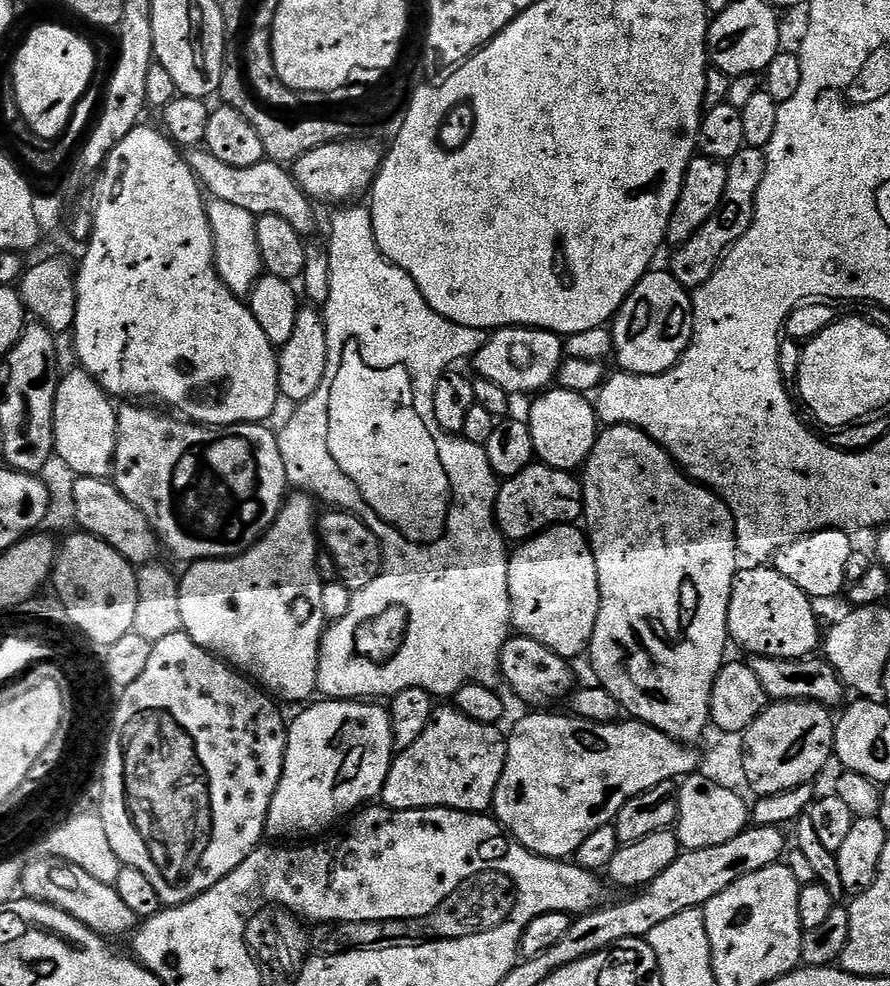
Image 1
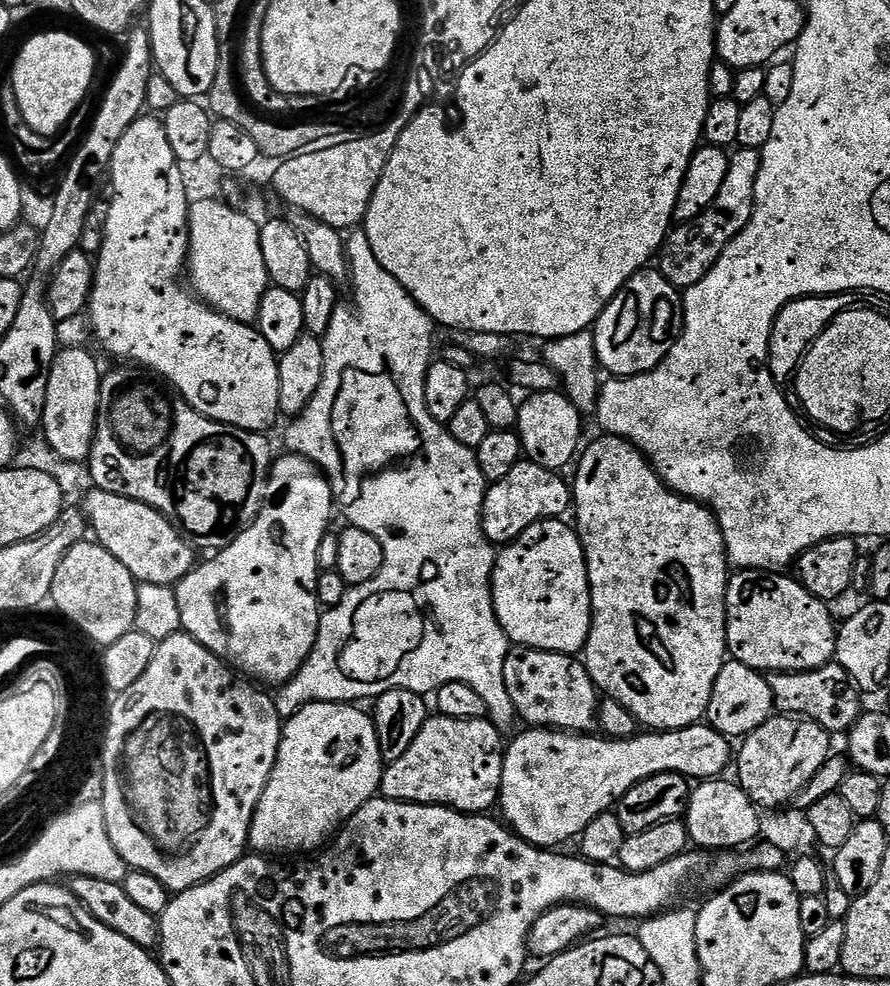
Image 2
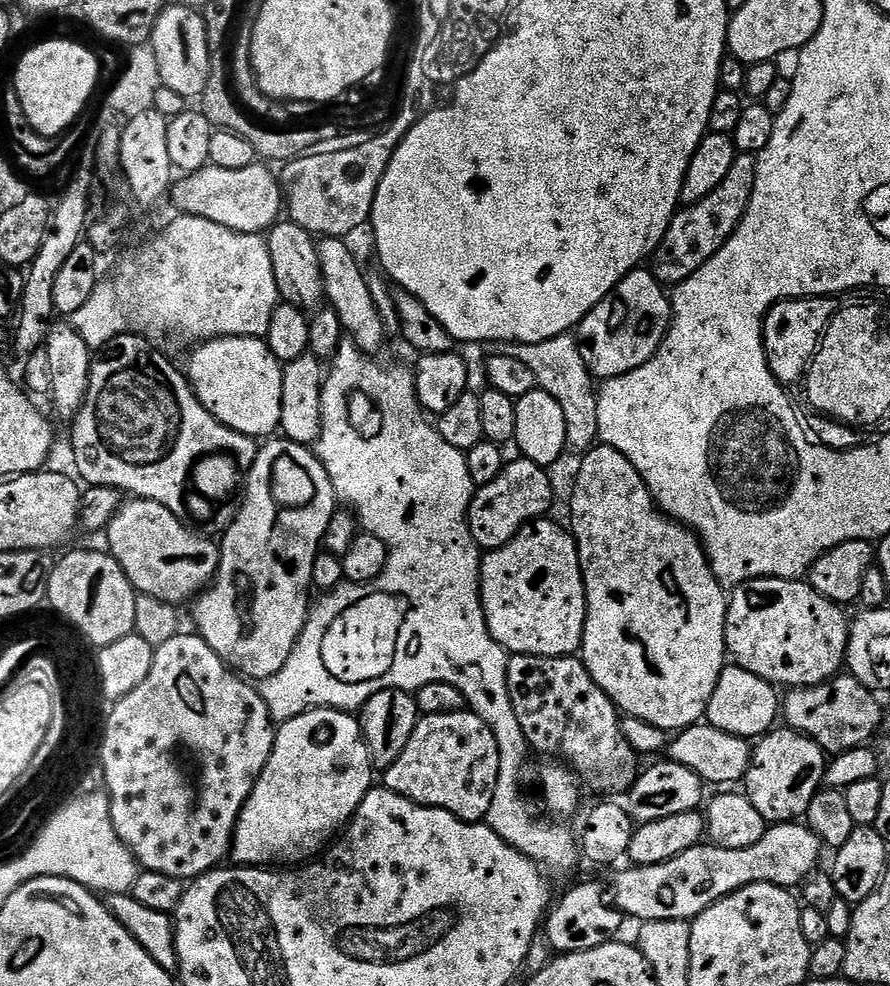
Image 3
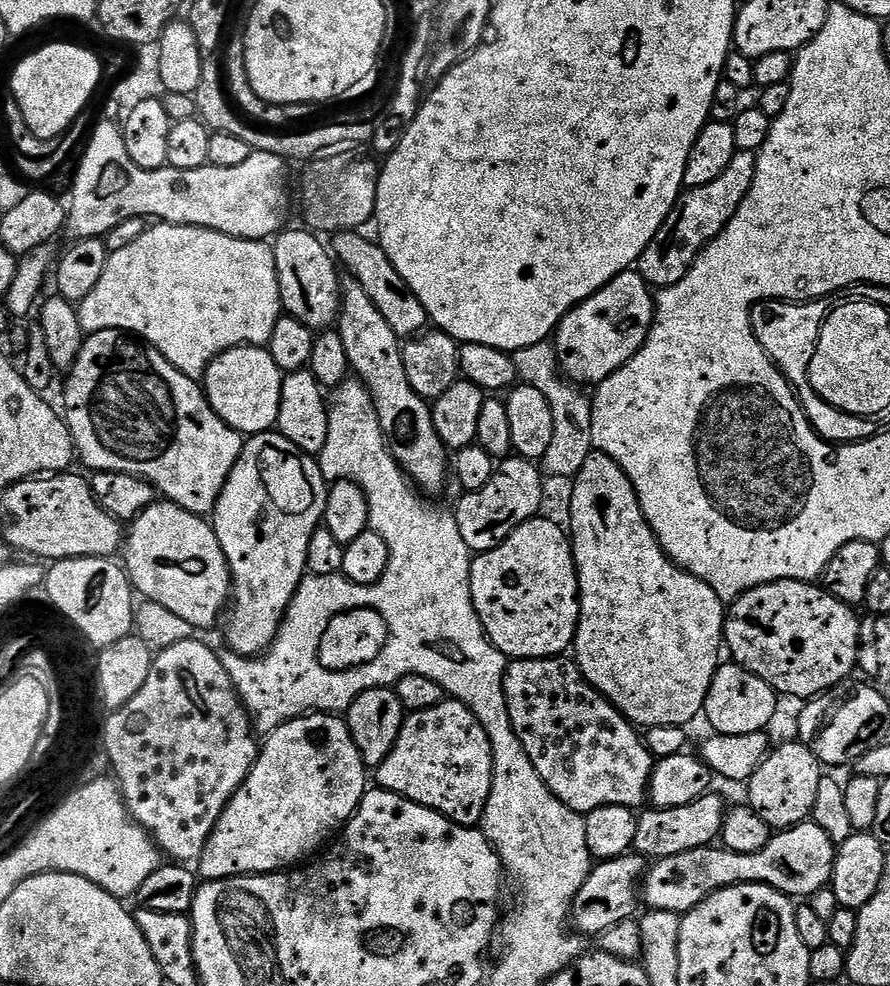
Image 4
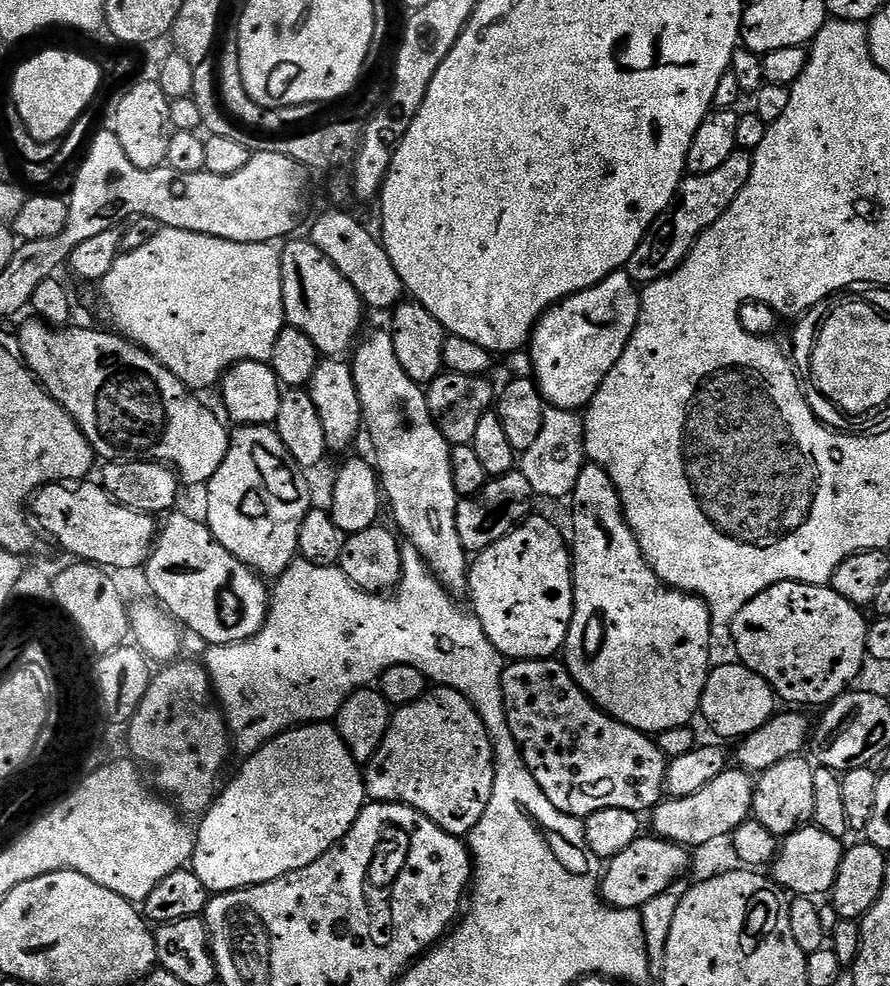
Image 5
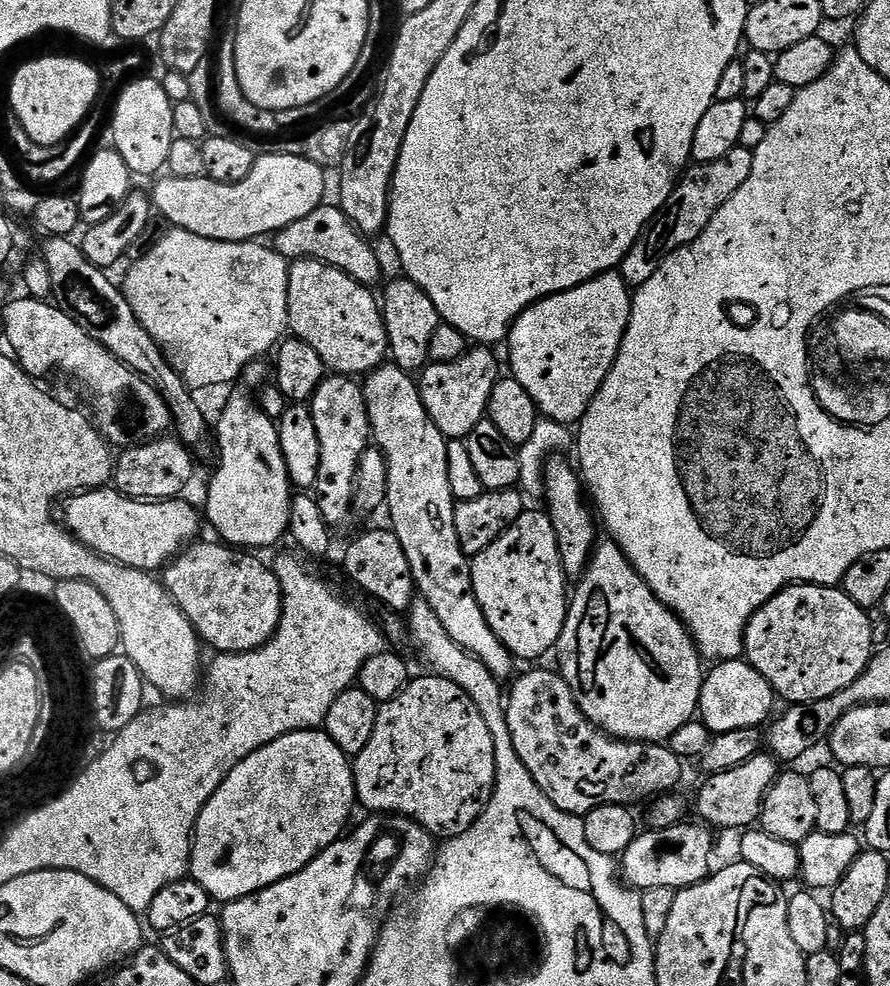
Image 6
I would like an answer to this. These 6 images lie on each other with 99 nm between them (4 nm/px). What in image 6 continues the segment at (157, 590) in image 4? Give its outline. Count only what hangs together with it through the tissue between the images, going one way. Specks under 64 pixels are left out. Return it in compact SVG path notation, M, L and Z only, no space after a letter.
M223 542L216 544L193 543L185 547L175 560L163 569L162 583L172 596L172 601L186 614L186 618L196 627L196 635L205 645L217 648L217 653L255 652L271 640L280 629L282 614L282 594L275 571L259 560L259 555L248 550L237 550Z

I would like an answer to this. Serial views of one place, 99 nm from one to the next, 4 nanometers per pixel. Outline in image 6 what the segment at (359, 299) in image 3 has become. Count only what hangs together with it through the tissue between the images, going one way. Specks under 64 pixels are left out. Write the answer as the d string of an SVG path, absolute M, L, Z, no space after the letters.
M391 362L381 364L368 373L362 387L366 398L370 436L375 447L384 453L388 467L386 513L388 512L389 518L392 519L390 528L396 533L398 542L402 542L402 550L406 550L406 562L410 562L419 599L426 601L438 614L438 620L442 622L442 626L446 626L446 634L454 638L454 642L458 642L458 646L462 646L471 656L478 658L478 662L482 662L482 666L490 670L493 679L499 682L507 681L513 675L512 651L498 639L494 630L490 630L490 622L486 622L486 614L482 614L482 606L478 606L472 585L470 557L464 553L458 542L458 530L454 530L454 510L457 501L452 498L450 478L447 478L448 440L426 414L426 406L422 406L417 381L409 373L402 371L397 364Z

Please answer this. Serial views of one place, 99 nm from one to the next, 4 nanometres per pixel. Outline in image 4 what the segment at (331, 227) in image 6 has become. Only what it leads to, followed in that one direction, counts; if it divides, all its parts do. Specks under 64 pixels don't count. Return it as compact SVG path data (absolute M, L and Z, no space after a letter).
M345 230L333 235L330 246L335 259L347 269L345 271L355 277L366 294L374 301L374 306L381 311L382 316L389 322L396 336L412 338L427 329L429 325L428 311L418 301L417 295L405 284L405 280L373 239L368 240L359 231Z

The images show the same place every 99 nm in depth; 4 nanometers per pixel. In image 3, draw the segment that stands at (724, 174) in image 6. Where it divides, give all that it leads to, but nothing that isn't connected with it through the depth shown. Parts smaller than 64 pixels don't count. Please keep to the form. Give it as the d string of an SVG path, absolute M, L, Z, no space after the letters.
M737 155L734 166L730 166L718 190L677 211L662 242L650 257L650 271L658 283L665 286L680 284L686 278L690 278L690 274L697 272L710 258L714 258L714 254L718 254L718 250L731 238L746 214L748 203L754 194L755 177L756 156Z

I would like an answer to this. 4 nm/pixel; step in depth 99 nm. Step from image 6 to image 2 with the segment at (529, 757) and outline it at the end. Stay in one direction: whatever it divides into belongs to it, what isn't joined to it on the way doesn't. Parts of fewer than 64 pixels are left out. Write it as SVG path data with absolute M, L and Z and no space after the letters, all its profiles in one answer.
M513 647L506 658L506 691L516 707L516 715L533 728L551 728L561 732L588 734L597 727L601 697L596 683L590 678L583 659L546 650Z

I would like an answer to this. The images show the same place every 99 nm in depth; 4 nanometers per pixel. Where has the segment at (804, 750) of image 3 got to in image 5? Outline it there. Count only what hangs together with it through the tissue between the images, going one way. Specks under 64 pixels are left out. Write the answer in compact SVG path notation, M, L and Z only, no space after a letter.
M803 755L791 756L778 762L778 766L770 766L765 772L759 773L752 790L752 816L778 838L813 823L814 768L804 759Z

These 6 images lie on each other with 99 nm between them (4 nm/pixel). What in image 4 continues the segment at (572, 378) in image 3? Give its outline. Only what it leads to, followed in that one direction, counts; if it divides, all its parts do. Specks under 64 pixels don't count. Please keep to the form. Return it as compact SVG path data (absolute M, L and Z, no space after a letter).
M544 341L542 343L536 343L534 346L524 347L522 350L518 350L514 352L512 355L512 361L515 364L515 370L517 374L517 379L526 385L534 386L535 389L541 391L543 395L546 397L546 402L550 403L550 410L553 411L553 421L554 421L554 433L553 433L553 441L550 442L549 449L546 450L546 454L544 455L544 459L542 461L542 468L543 471L549 476L558 476L558 477L575 477L578 470L582 468L582 464L586 462L586 458L588 458L593 452L593 410L592 410L592 403L591 399L586 395L584 396L581 392L583 392L579 387L576 387L571 381L568 381L564 376L563 373L559 369L559 364L557 362L556 356L556 349L555 347L549 342Z

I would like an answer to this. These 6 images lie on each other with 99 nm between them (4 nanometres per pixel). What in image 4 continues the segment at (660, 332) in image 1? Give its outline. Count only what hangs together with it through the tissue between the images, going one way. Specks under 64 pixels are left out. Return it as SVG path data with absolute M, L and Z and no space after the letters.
M635 270L618 274L602 290L586 298L577 308L571 308L556 327L554 347L560 371L580 386L601 384L638 354L655 320L653 289Z

